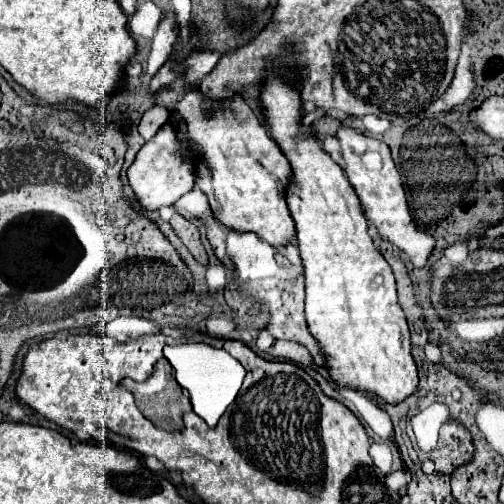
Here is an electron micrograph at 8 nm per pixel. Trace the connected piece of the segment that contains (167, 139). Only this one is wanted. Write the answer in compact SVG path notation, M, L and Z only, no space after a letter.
M166 124L158 130L158 134L150 142L146 142L140 148L134 164L128 168L128 184L144 210L158 210L162 206L172 206L178 198L182 198L186 192L192 190L194 186L192 168L194 164L190 164L186 150L176 140L176 130L170 124Z

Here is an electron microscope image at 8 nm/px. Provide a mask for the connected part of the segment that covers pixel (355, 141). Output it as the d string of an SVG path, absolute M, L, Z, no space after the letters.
M340 126L336 132L336 138L342 148L342 160L344 160L344 172L354 186L360 204L364 208L366 218L378 228L380 236L388 238L398 250L402 250L414 266L426 266L426 260L434 248L434 238L426 232L418 232L408 204L404 196L404 186L400 180L400 174L392 162L390 148L378 138L370 138L350 126Z

